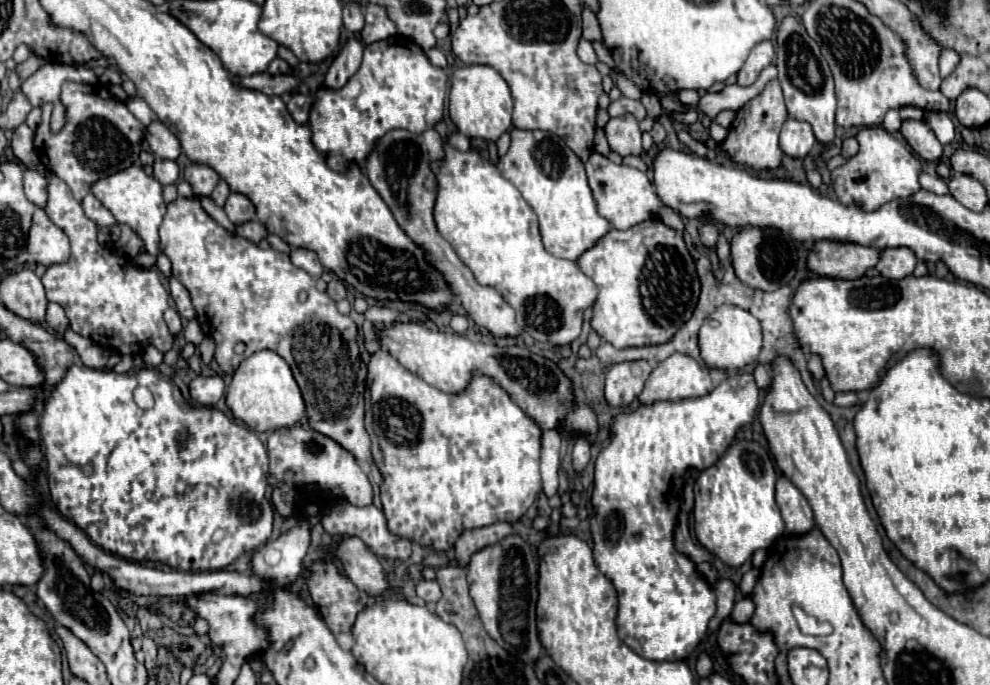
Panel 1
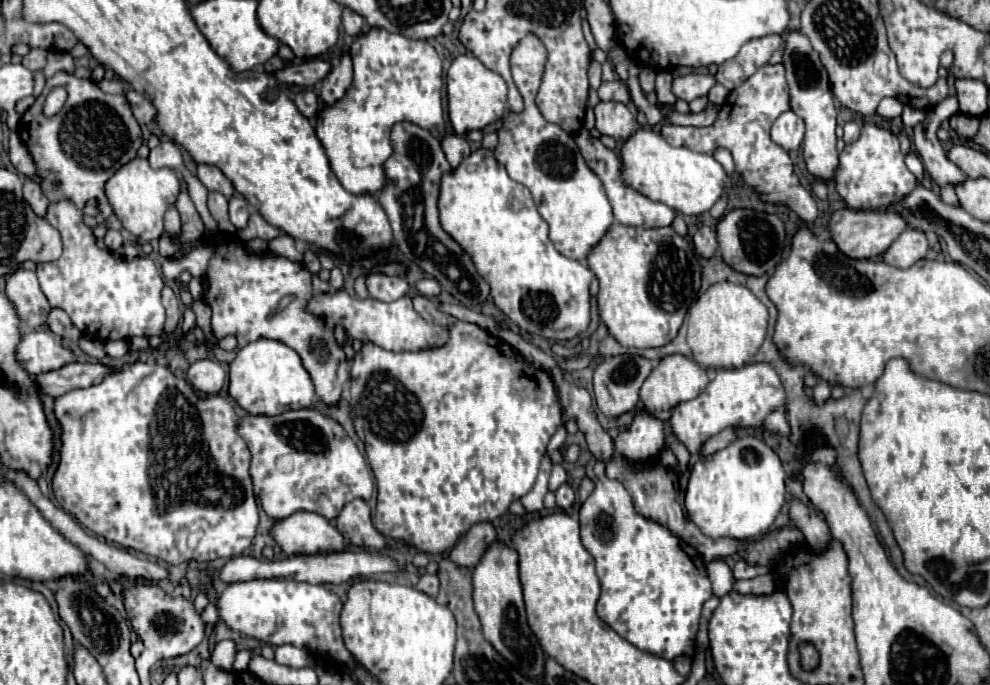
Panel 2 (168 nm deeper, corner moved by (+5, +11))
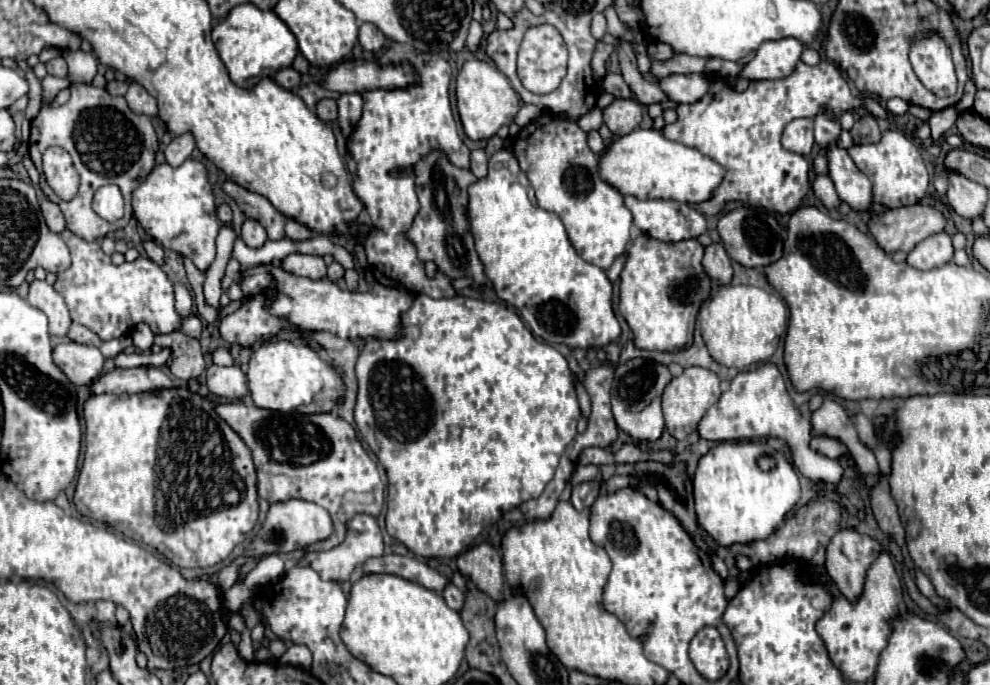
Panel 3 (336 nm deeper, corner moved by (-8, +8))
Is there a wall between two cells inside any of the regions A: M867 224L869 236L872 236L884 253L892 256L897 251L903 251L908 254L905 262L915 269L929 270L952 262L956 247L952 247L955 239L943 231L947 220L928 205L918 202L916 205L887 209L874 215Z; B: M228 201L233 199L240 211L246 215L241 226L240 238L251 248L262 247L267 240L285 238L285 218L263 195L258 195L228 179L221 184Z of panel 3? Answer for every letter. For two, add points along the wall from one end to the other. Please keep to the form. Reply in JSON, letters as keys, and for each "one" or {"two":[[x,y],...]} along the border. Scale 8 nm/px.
{"A":{"two":[[943,231],[929,234],[906,253]]},"B":{"two":[[246,218],[248,216],[255,218],[263,226],[267,239]]}}

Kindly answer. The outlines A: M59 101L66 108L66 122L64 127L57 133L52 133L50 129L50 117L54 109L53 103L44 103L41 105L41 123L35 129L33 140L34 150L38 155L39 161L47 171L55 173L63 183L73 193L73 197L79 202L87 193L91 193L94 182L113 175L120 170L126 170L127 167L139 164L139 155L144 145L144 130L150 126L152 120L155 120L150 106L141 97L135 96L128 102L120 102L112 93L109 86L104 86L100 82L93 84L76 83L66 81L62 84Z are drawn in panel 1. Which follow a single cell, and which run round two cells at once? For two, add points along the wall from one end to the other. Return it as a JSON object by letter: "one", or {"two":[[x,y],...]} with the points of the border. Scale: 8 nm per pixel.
{"A":{"two":[[126,102],[125,105],[139,121],[143,130]]}}

